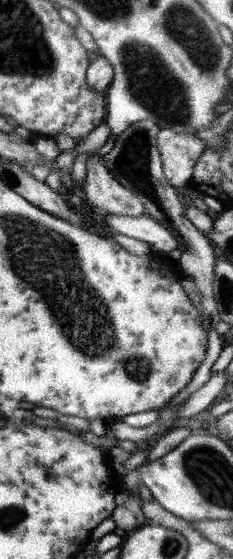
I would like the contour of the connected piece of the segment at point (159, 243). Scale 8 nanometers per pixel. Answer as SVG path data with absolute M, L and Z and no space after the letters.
M108 213L103 221L110 231L114 229L128 237L146 241L153 247L157 255L168 256L178 247L178 241L170 234L170 231L149 215L142 214L138 217L132 217Z

